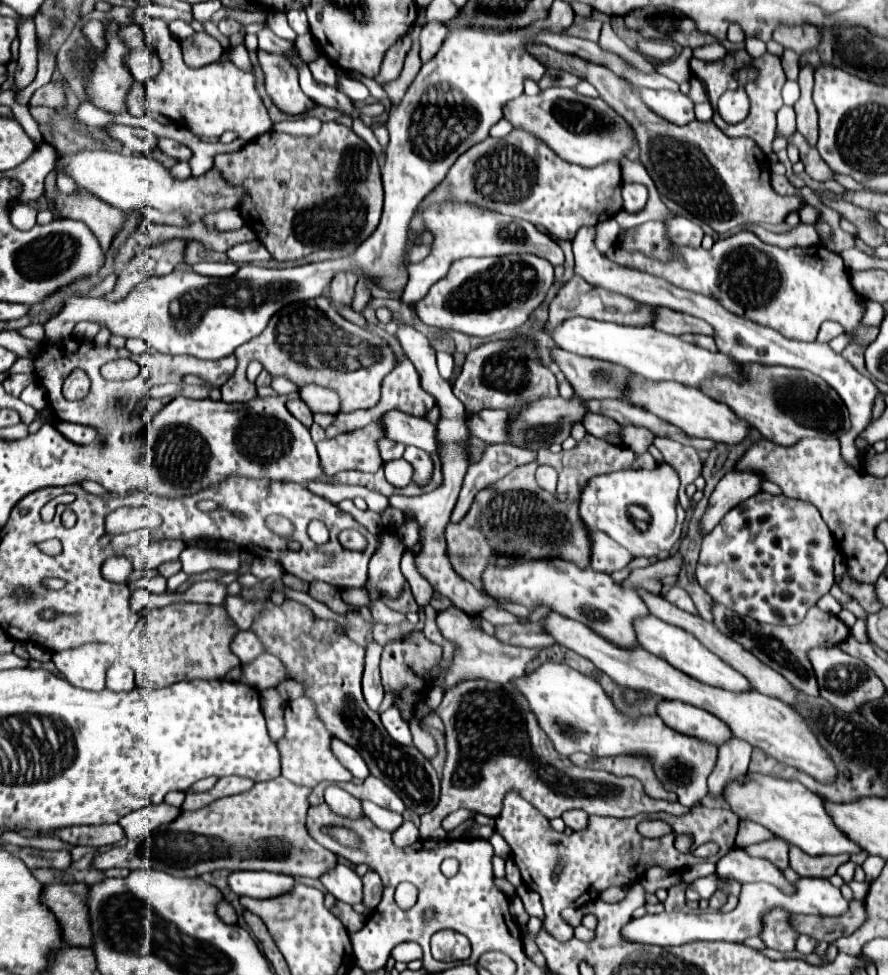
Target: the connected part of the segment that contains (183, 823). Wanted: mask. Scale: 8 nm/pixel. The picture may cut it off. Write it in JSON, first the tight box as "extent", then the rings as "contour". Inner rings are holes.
{"extent":[93,776,337,878],"contour":[[[283,776],[257,782],[251,790],[215,800],[199,808],[199,812],[181,812],[177,820],[153,830],[145,840],[129,840],[119,848],[97,854],[93,868],[149,868],[183,878],[201,876],[209,872],[207,868],[219,868],[219,860],[249,860],[253,870],[319,878],[337,864],[337,856],[319,846],[305,830],[309,794],[309,788],[301,788]],[[205,860],[215,860],[215,864],[207,864]]]}

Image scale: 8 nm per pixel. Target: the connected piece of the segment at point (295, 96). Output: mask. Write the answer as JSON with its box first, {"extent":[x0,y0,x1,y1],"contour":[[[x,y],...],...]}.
{"extent":[257,50,315,114],"contour":[[[257,50],[257,62],[265,74],[265,90],[271,102],[283,114],[303,114],[315,106],[311,98],[307,98],[297,82],[297,72],[289,64],[289,60]]]}

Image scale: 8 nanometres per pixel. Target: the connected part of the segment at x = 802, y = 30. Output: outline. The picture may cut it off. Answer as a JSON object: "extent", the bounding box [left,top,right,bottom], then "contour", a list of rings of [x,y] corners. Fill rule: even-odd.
{"extent":[773,24,819,54],"contour":[[[803,24],[803,26],[785,26],[773,30],[773,40],[783,44],[785,48],[795,50],[797,54],[803,54],[803,50],[817,46],[819,42],[819,30],[813,28],[813,24]]]}

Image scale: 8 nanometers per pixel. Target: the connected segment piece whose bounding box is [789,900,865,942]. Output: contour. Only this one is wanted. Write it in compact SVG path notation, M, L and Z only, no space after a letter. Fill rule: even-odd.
M859 900L849 902L849 912L845 916L801 916L791 914L789 924L797 928L799 934L813 936L819 942L835 942L841 936L851 936L865 920L865 906Z

